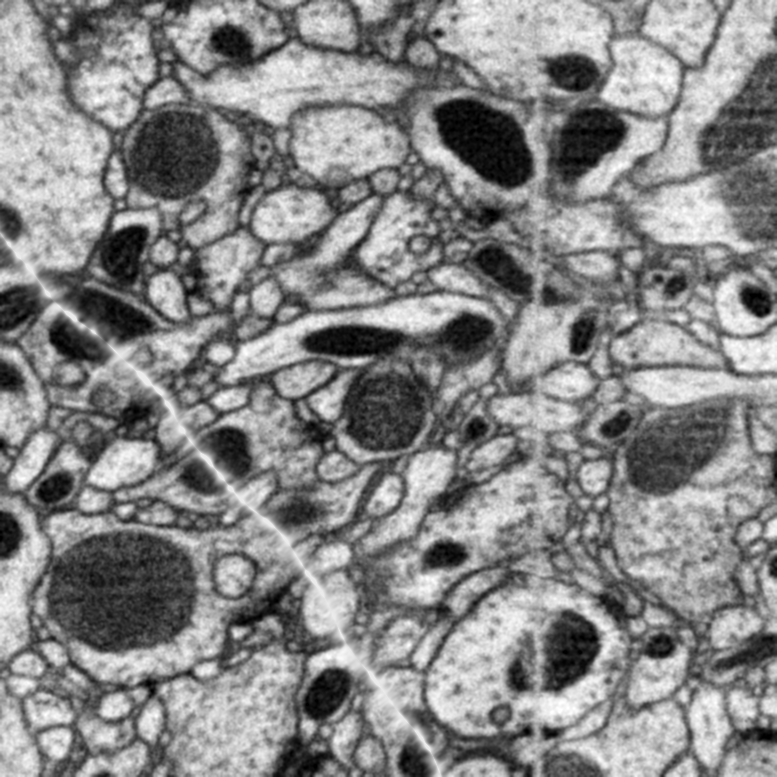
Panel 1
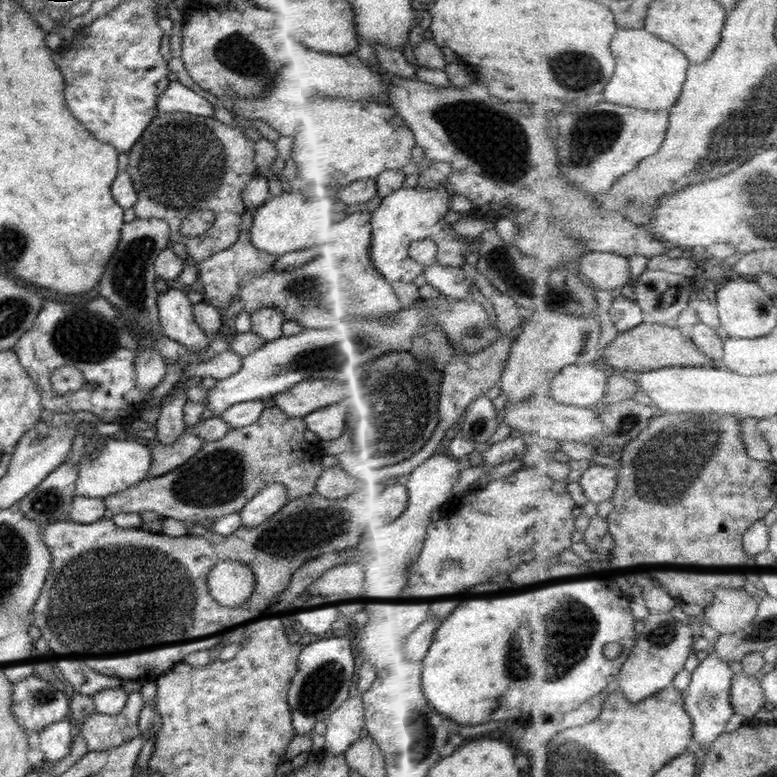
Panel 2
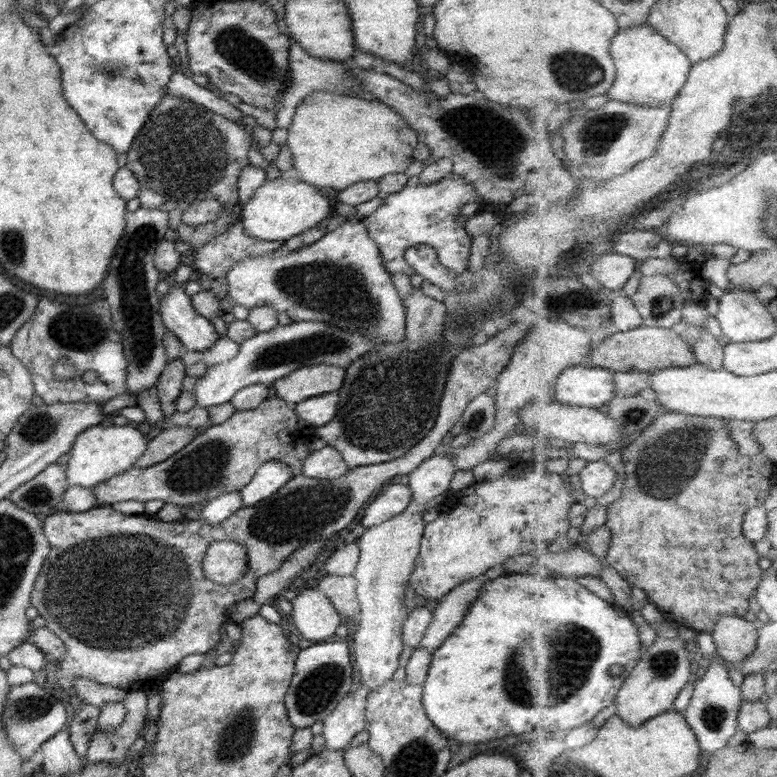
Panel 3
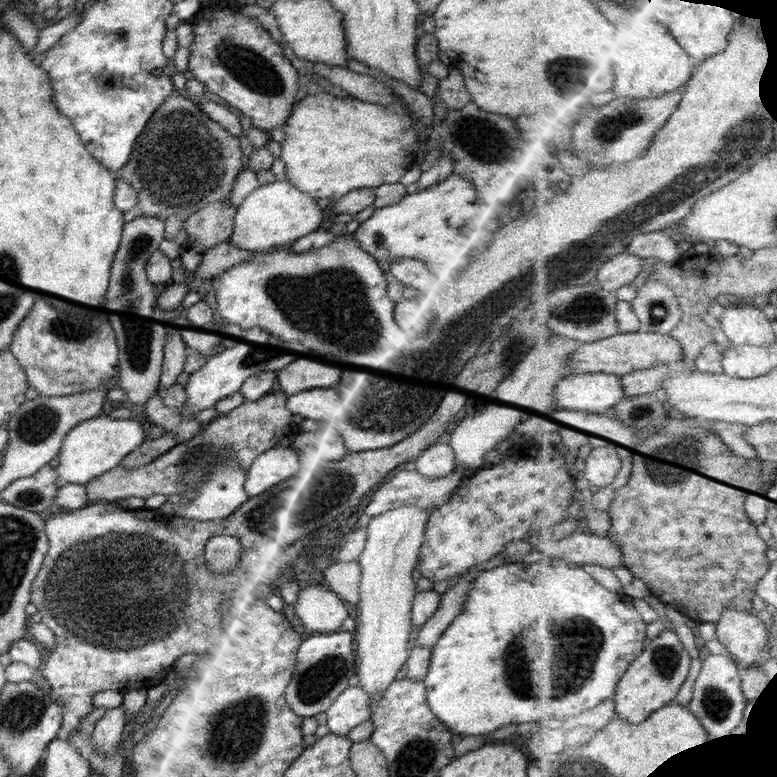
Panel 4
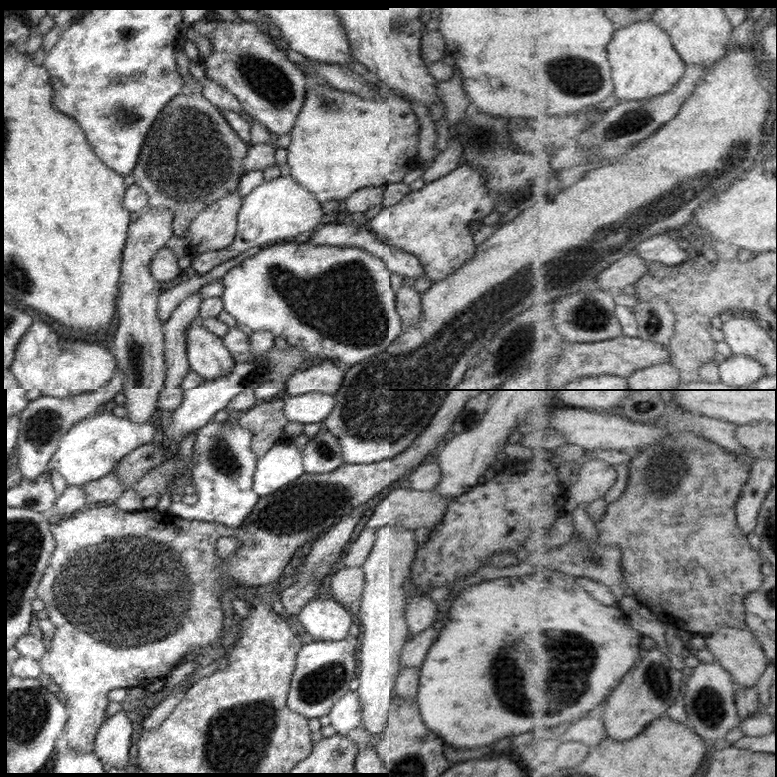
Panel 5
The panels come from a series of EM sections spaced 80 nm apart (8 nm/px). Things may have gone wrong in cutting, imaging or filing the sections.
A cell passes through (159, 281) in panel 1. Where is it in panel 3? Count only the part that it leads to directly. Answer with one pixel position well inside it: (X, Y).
(176, 309)

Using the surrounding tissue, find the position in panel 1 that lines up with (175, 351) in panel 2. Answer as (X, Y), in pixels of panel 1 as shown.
(170, 337)

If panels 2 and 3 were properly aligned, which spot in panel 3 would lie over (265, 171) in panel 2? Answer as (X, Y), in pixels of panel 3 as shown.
(264, 162)

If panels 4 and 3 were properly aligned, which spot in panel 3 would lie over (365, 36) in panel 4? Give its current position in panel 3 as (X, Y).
(368, 30)

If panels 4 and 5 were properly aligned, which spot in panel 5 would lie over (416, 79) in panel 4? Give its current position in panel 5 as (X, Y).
(417, 80)

